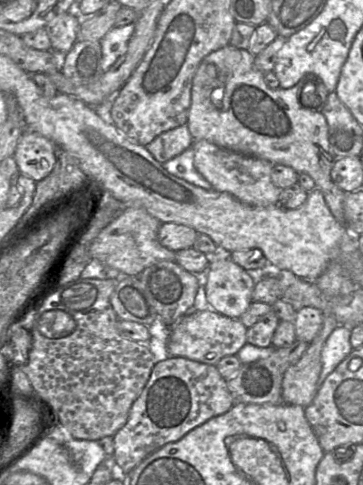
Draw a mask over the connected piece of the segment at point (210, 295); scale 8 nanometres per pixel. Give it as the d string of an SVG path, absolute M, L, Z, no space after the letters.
M220 250L202 277L205 301L209 308L233 319L239 319L252 303L258 277L223 255Z

